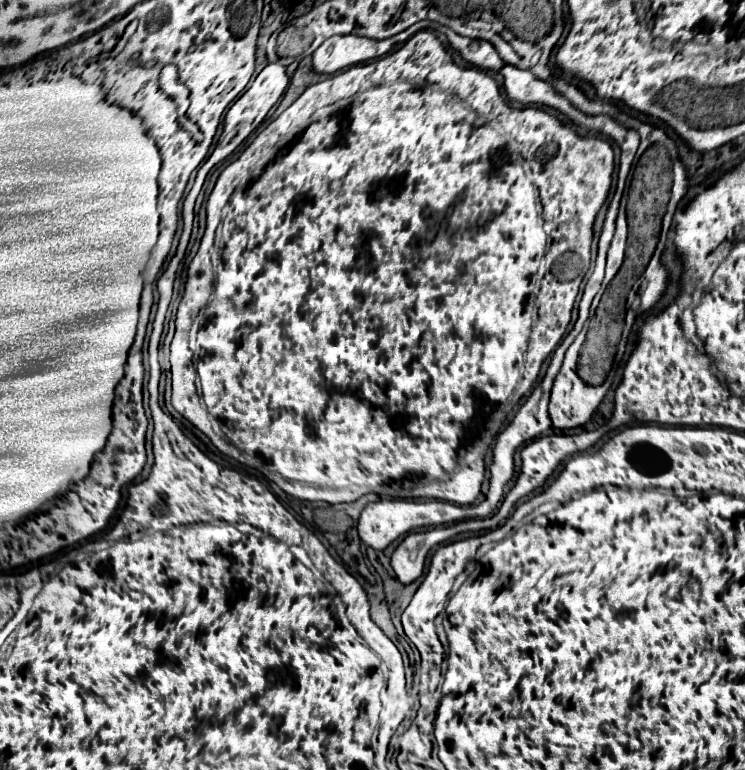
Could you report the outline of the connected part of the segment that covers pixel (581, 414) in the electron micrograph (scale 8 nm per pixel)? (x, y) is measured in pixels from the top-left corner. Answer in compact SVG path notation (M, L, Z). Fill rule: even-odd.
M576 342L576 344L568 350L568 354L566 354L568 366L562 366L560 374L556 376L554 388L552 388L552 396L550 396L550 408L548 408L550 420L552 420L552 426L554 426L554 428L560 428L560 430L576 428L576 426L582 426L584 422L588 422L590 416L592 416L592 412L598 408L598 404L602 402L606 390L608 390L610 384L612 384L611 373L608 375L608 378L606 378L606 381L598 384L598 386L586 384L586 382L580 378L580 374L578 374L578 366L576 366L576 364L578 364L578 352L580 352L580 348L578 348L578 342Z

